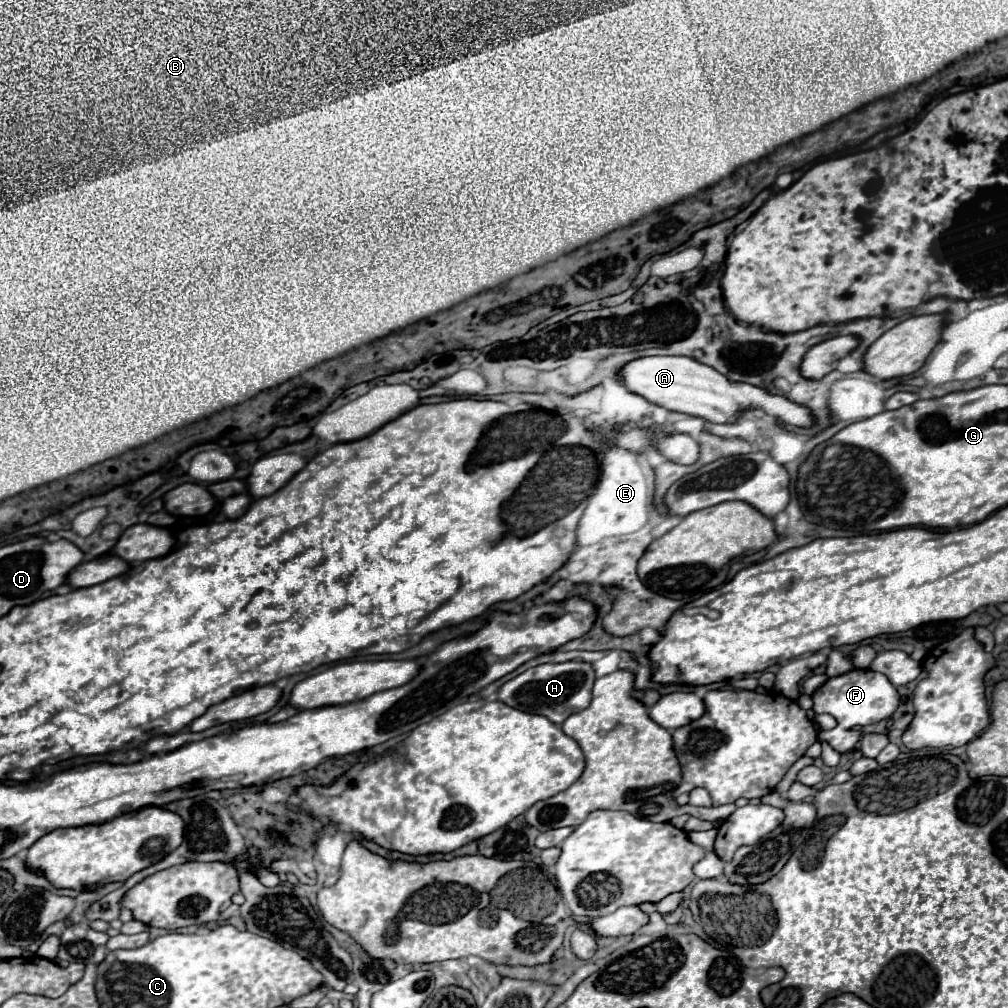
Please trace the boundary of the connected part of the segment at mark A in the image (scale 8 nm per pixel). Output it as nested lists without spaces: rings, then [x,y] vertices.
[[[643,356],[627,362],[619,370],[619,378],[623,380],[625,388],[633,394],[643,396],[651,404],[663,406],[673,412],[685,412],[707,422],[733,422],[741,410],[751,406],[763,408],[767,414],[775,416],[777,420],[791,424],[791,426],[811,426],[813,418],[805,406],[789,402],[783,396],[773,396],[767,390],[751,384],[737,384],[727,380],[723,374],[697,362],[695,358],[687,356]]]

